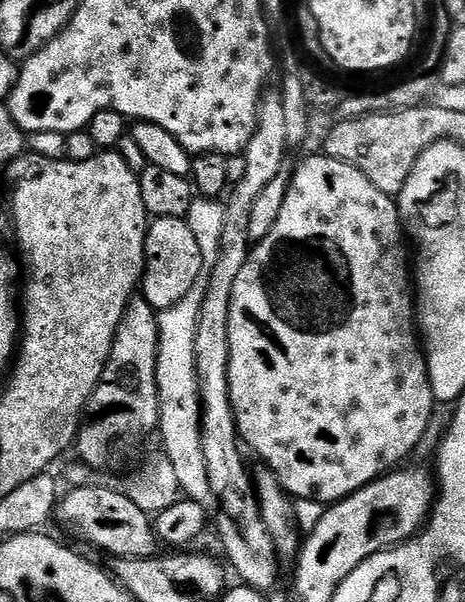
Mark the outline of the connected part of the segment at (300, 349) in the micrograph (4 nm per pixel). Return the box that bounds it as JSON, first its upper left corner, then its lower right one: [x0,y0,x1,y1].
[229,155,435,503]

